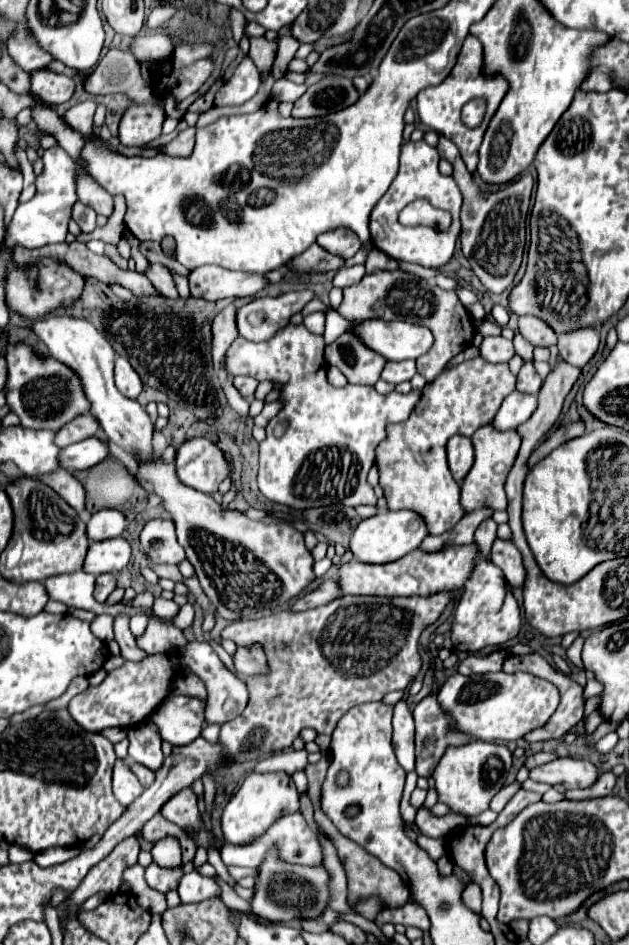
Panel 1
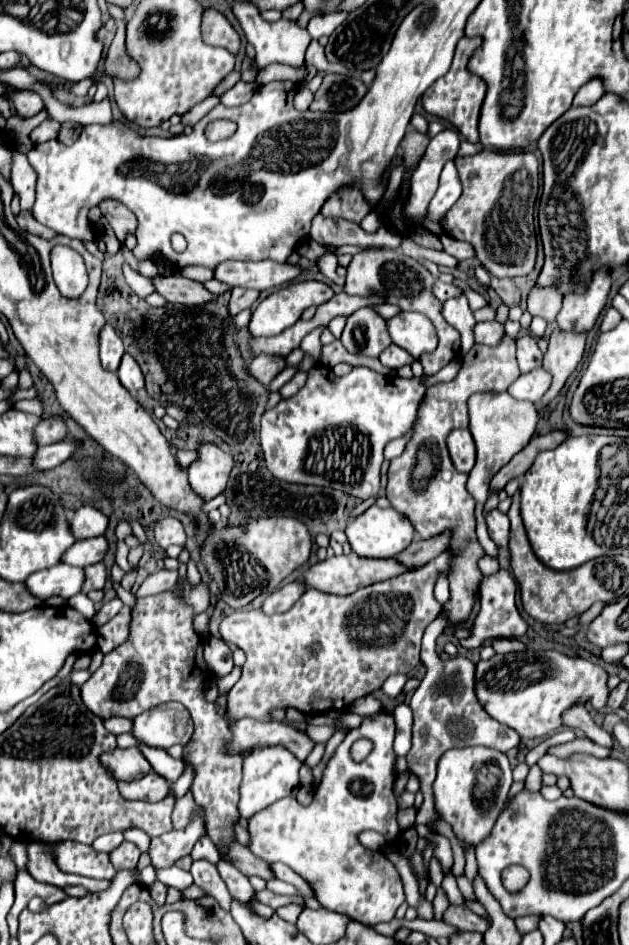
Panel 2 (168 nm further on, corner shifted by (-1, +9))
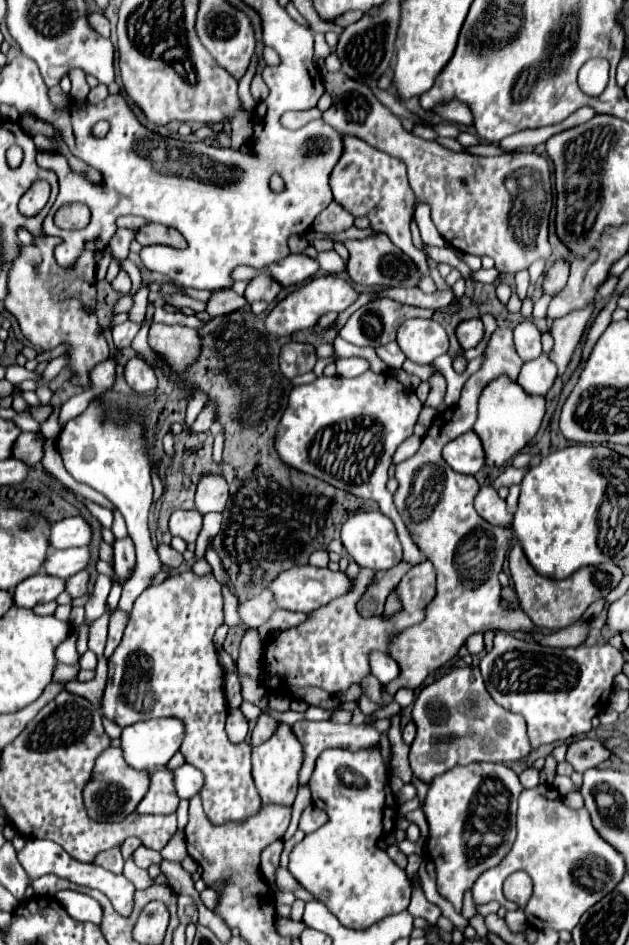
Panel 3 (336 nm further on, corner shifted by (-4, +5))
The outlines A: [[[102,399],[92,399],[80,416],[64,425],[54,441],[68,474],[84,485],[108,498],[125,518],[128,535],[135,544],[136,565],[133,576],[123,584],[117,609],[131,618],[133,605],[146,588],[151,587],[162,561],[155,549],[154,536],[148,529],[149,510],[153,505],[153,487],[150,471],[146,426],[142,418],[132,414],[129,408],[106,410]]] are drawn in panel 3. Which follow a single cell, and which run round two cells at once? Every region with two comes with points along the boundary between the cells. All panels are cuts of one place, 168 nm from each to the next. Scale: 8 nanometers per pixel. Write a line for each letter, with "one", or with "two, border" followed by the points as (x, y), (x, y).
A: one

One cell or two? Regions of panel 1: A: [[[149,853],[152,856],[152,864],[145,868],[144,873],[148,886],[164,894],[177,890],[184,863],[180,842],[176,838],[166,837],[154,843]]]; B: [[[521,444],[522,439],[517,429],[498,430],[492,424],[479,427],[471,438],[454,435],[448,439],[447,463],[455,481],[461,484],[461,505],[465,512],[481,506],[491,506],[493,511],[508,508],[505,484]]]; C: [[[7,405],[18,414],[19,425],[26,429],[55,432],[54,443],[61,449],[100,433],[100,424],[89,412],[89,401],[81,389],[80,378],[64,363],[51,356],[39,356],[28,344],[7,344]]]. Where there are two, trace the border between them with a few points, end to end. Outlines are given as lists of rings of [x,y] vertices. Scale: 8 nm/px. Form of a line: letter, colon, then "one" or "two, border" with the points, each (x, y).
A: two, border (152, 862), (162, 867), (181, 865)
B: two, border (471, 438), (474, 454), (473, 462), (460, 483)
C: two, border (88, 412), (86, 411), (78, 416), (74, 416), (55, 432)

